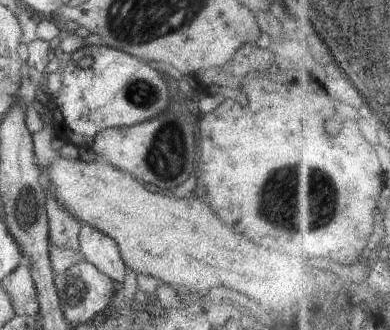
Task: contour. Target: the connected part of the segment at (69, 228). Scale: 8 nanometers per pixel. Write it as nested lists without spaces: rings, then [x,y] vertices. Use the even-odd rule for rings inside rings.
[[[46,189],[47,222],[49,241],[56,247],[79,253],[79,231],[81,225],[51,197]]]

